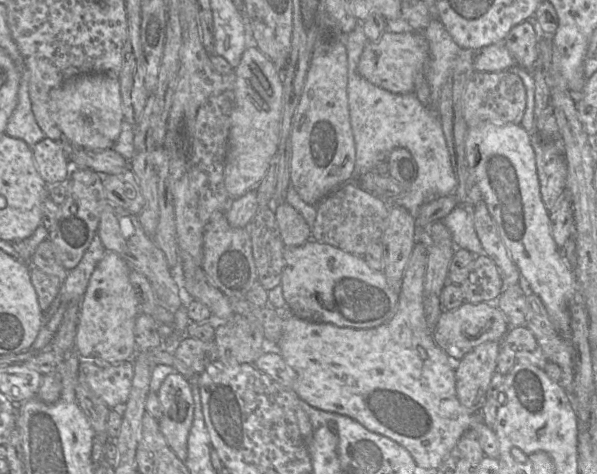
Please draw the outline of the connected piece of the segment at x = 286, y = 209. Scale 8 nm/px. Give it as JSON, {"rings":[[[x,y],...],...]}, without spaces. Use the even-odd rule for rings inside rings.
{"rings":[[[289,203],[278,205],[274,214],[285,246],[301,246],[312,238],[311,228],[303,216]]]}

